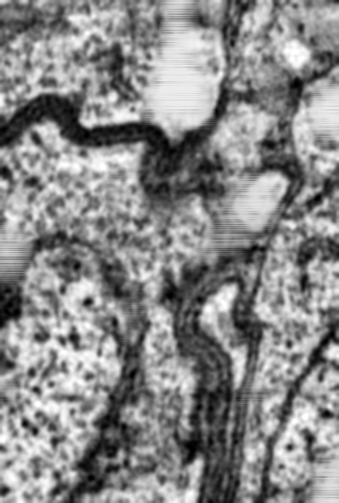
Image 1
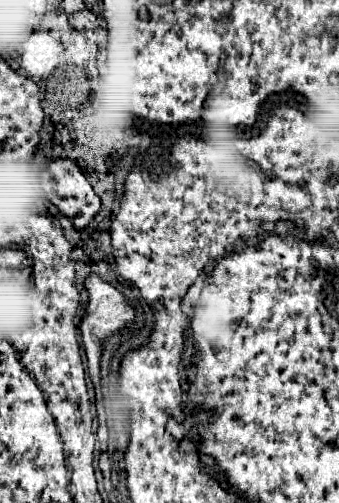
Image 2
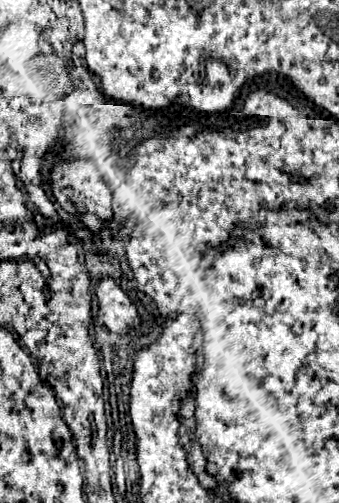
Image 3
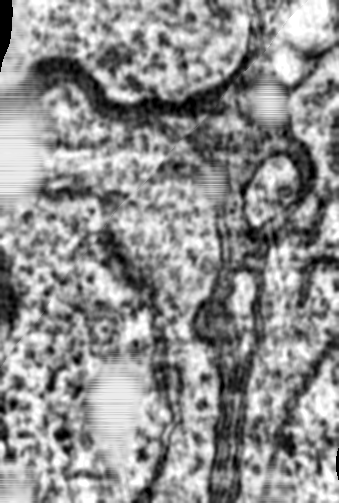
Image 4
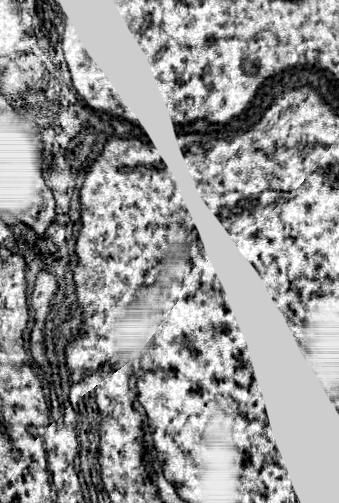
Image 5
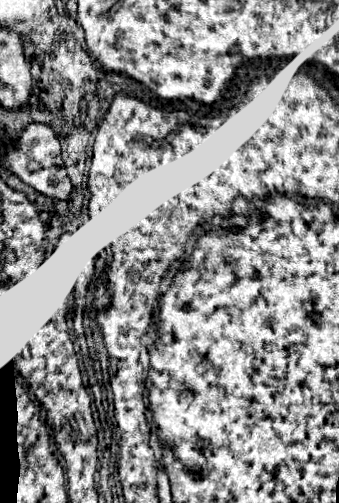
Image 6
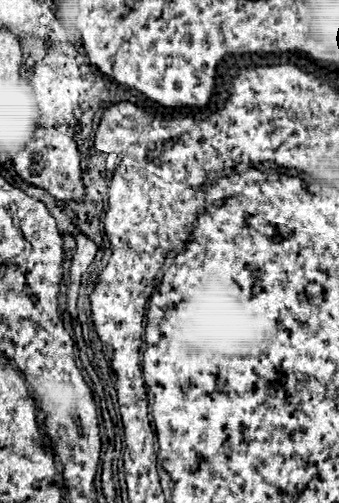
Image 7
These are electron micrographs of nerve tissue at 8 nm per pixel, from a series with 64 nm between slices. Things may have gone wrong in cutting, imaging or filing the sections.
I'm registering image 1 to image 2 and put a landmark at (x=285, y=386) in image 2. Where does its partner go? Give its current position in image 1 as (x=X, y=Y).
(x=53, y=386)

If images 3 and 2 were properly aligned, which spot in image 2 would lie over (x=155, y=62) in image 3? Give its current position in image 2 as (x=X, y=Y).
(x=174, y=72)

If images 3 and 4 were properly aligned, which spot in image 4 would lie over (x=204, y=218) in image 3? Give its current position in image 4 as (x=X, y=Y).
(x=131, y=236)

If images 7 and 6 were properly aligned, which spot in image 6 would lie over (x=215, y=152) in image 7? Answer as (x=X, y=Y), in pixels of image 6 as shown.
(x=240, y=167)

